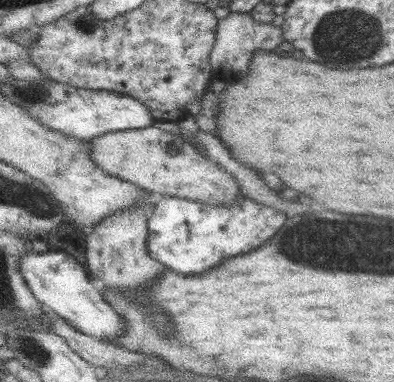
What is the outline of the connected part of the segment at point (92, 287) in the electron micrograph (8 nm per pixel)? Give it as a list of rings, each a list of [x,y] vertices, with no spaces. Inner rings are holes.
[[[33,247],[20,259],[20,272],[35,297],[79,331],[105,341],[111,341],[124,332],[124,317],[106,298],[105,281],[89,275],[89,269],[85,269],[73,255],[65,251],[39,251]]]

